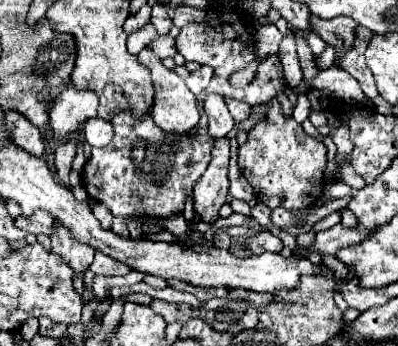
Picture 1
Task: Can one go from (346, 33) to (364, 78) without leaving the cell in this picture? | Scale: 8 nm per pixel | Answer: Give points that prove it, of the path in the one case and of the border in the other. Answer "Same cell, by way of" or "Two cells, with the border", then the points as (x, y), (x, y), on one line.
Two cells, with the border (340, 68), (341, 58), (344, 56), (344, 53), (348, 52), (353, 47), (354, 41), (356, 40), (356, 29), (359, 26), (359, 24)

